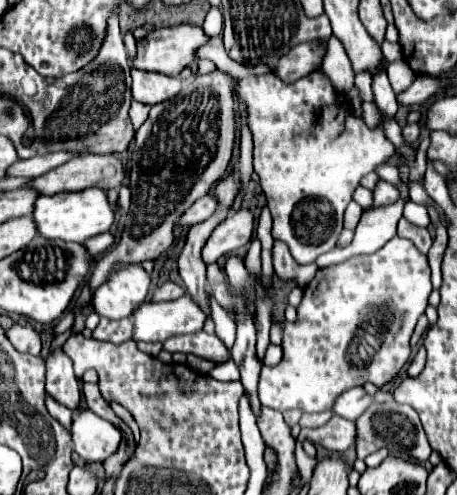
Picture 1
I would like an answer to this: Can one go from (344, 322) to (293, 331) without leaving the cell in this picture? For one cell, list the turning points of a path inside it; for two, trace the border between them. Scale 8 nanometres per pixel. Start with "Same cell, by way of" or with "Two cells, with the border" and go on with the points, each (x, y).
Same cell, by way of (318, 330)

